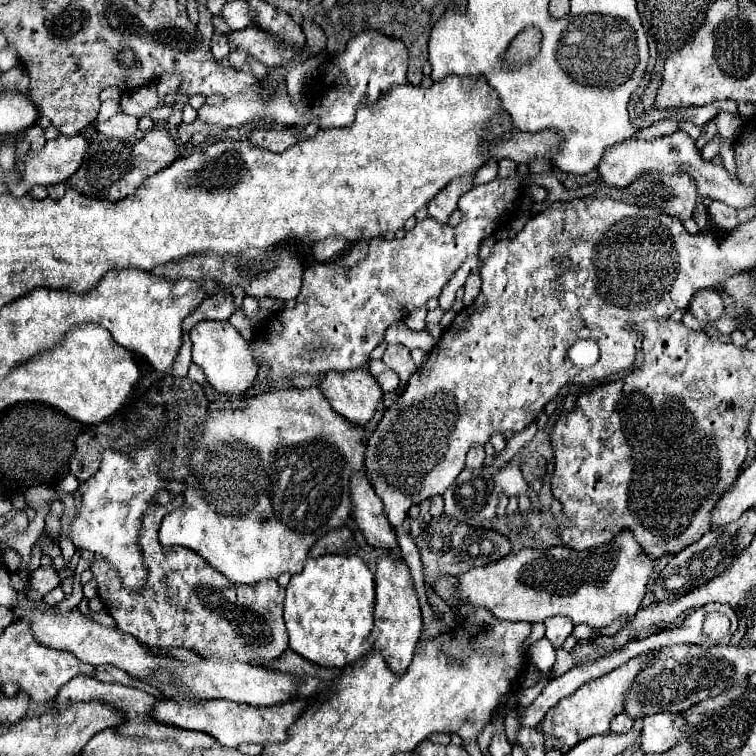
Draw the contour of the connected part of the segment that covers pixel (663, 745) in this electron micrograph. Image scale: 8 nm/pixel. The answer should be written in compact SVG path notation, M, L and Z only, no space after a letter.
M659 712L643 720L641 748L645 752L667 752L683 736L685 718L681 714Z

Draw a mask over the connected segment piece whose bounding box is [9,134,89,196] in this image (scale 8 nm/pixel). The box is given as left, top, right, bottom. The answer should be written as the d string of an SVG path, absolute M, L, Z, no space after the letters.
M59 134L55 140L47 140L43 150L39 152L29 152L21 162L17 162L15 170L23 176L23 182L19 184L9 184L9 190L13 196L25 196L33 186L41 184L41 186L51 186L51 184L59 184L65 182L71 174L77 172L77 168L83 162L83 156L87 154L89 144L85 140L85 136L75 134L75 136L63 136Z

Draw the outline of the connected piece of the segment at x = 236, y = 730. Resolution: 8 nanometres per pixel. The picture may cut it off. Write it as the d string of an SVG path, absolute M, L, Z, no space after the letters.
M165 698L157 702L153 716L163 724L207 732L213 738L217 738L223 746L237 748L243 742L267 746L271 742L285 740L291 722L295 722L301 712L303 712L303 700L291 700L287 704L261 708L261 706L249 706L249 704L239 704L231 700L207 700L205 704L185 704L185 702L175 702Z

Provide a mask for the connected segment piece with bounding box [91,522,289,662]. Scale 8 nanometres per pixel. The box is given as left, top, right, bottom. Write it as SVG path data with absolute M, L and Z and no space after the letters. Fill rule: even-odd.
M143 522L139 544L149 568L149 580L139 592L129 592L121 586L109 560L95 558L91 562L99 598L123 632L135 636L149 648L169 650L183 646L209 660L273 662L289 648L283 622L285 588L277 580L263 580L251 586L233 584L199 554L187 548L161 546L157 530L147 522ZM227 602L233 608L227 608Z

